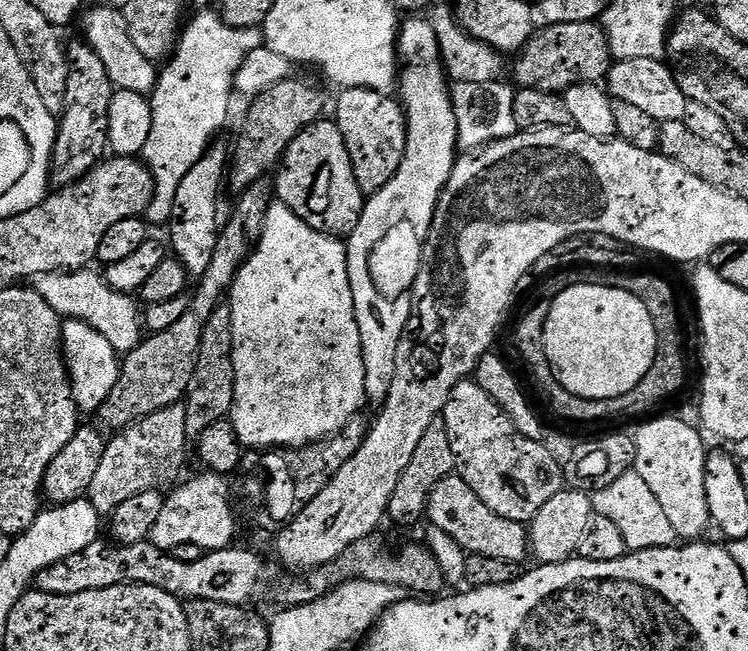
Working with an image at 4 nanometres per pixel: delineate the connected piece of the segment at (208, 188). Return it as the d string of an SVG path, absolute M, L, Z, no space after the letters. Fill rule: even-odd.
M220 142L213 143L208 153L194 166L194 170L190 170L186 178L182 178L182 186L178 186L170 221L173 232L172 248L176 251L173 252L175 259L183 264L189 277L203 276L210 266L210 258L214 258L214 250L220 237L218 225L221 223L220 208L216 203L220 200L220 187L225 187L229 164L229 149L224 149Z

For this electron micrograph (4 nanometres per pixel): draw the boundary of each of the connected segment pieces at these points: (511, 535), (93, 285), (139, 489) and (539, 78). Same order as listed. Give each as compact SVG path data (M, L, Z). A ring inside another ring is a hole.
M458 474L442 478L442 482L434 486L428 499L426 520L429 525L438 527L443 533L454 538L458 546L469 556L480 555L501 564L519 565L525 563L524 559L529 559L528 528L510 518L502 518L491 512L486 502L482 502L478 494L474 494L474 490L470 490L470 486Z
M92 271L42 274L36 277L34 289L61 318L81 320L98 330L98 334L102 334L102 338L106 338L110 346L114 346L117 354L133 352L142 339L142 312L140 308L136 309L137 301L127 292L114 290L101 273L99 276Z
M183 403L171 404L154 414L143 416L113 436L116 437L104 445L102 462L94 474L94 482L90 482L86 497L101 518L111 517L112 512L118 510L122 502L134 498L134 494L163 489L164 484L175 485L181 479L180 471L184 468L184 451L190 448Z
M591 20L559 24L537 32L520 49L515 60L515 83L520 88L557 94L565 93L575 84L594 84L603 81L614 63L603 27Z

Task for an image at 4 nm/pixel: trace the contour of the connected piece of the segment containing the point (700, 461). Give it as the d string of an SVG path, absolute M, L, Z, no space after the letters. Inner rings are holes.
M660 416L634 432L637 446L636 471L654 492L658 506L665 512L677 537L692 542L710 528L712 515L706 502L705 437L684 420Z

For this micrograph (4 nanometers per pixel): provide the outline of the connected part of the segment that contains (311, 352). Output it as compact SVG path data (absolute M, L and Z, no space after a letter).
M273 202L264 219L260 241L248 255L247 262L241 266L232 284L230 307L234 322L234 402L230 419L245 449L300 450L336 435L361 411L360 403L363 405L366 400L366 366L362 358L362 338L356 321L354 294L348 273L348 246L343 239L327 236L306 226L306 222L302 222L302 218L298 218L298 214L294 214L285 204Z

